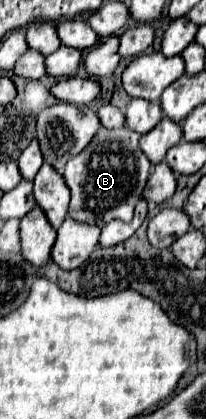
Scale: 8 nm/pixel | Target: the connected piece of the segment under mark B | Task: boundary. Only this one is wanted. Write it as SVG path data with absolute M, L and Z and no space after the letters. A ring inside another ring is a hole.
M100 128L82 154L66 164L64 178L72 192L70 216L74 220L98 226L104 226L114 218L124 222L132 220L134 206L142 198L152 168L152 162L140 150L138 140L138 132L132 132L130 128Z

